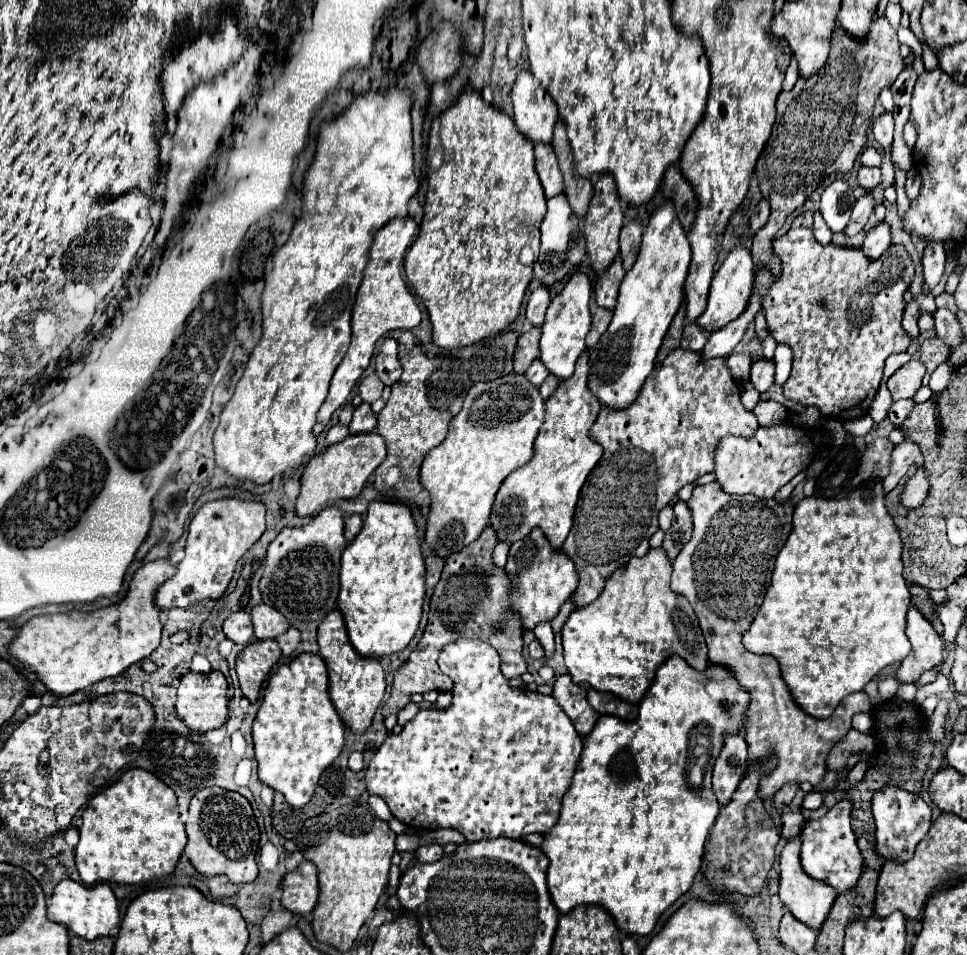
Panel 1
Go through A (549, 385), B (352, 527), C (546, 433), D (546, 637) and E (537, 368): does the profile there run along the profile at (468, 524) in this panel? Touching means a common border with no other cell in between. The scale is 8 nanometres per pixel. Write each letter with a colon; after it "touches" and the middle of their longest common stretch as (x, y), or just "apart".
A: touches (540, 394)
B: apart
C: touches (521, 465)
D: apart
E: touches (530, 382)

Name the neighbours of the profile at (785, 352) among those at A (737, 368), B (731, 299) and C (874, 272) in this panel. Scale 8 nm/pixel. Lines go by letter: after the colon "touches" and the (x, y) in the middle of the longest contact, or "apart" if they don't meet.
A: apart
B: apart
C: touches (791, 361)

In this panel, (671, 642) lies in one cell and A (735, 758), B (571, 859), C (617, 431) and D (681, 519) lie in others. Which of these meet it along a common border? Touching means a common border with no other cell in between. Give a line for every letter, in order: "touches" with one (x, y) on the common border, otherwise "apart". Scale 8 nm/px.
A: apart
B: touches (664, 662)
C: touches (610, 575)
D: touches (665, 554)

